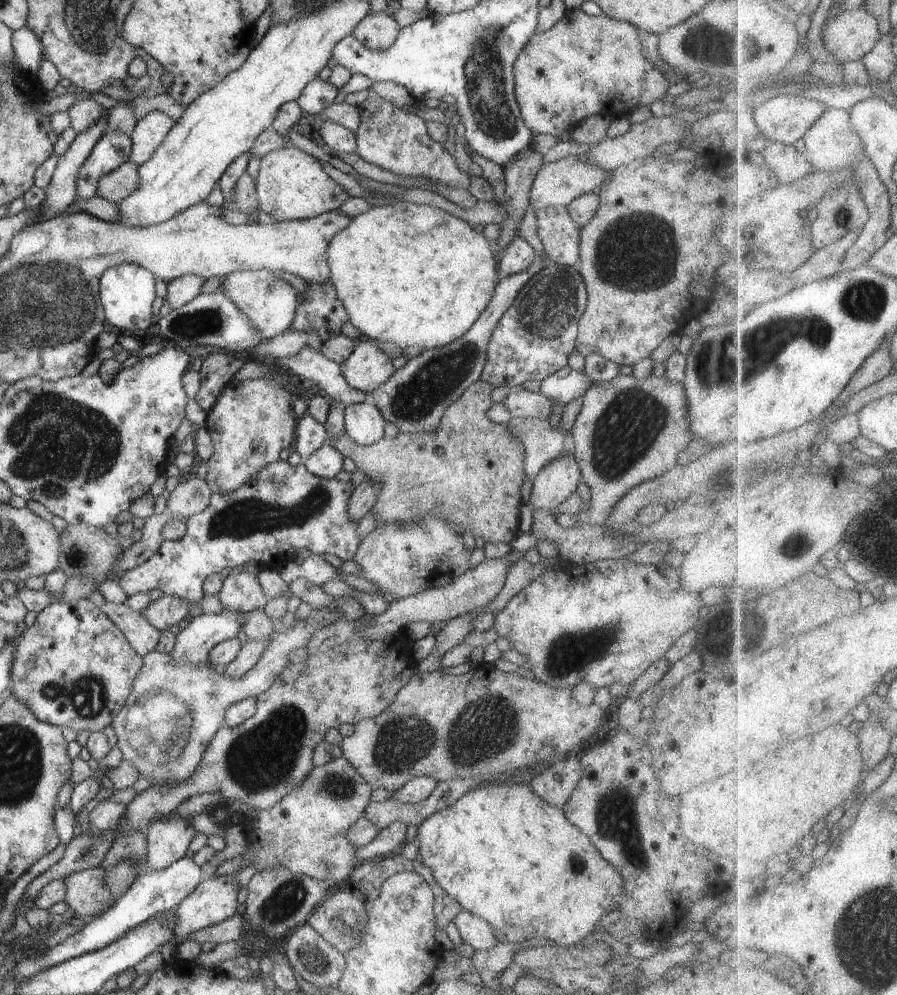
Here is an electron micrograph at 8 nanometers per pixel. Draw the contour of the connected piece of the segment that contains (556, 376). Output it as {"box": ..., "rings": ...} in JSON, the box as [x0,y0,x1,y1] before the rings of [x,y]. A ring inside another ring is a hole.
{"box":[537,366,594,405],"rings":[[[566,366],[541,381],[537,392],[553,402],[568,405],[578,397],[584,396],[592,383],[594,382],[583,370],[578,372]]]}

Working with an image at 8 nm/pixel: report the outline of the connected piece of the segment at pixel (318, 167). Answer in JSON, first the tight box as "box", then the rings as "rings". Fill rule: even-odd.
{"box":[255,146,351,222],"rings":[[[284,146],[261,158],[255,191],[259,212],[272,216],[274,222],[311,219],[340,206],[351,196],[322,168],[322,162],[296,147]]]}

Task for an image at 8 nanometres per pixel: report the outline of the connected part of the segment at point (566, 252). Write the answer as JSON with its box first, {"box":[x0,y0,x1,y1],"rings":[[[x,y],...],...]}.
{"box":[535,205,581,267],"rings":[[[550,205],[543,209],[536,209],[535,214],[537,233],[544,246],[545,254],[550,260],[550,264],[576,267],[579,262],[581,232],[569,217],[567,208]]]}

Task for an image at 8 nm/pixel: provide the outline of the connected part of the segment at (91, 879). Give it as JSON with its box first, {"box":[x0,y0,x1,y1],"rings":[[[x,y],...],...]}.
{"box":[65,867,115,920],"rings":[[[100,867],[86,869],[65,876],[65,900],[76,914],[92,920],[113,905],[115,897],[104,882],[105,870]]]}

